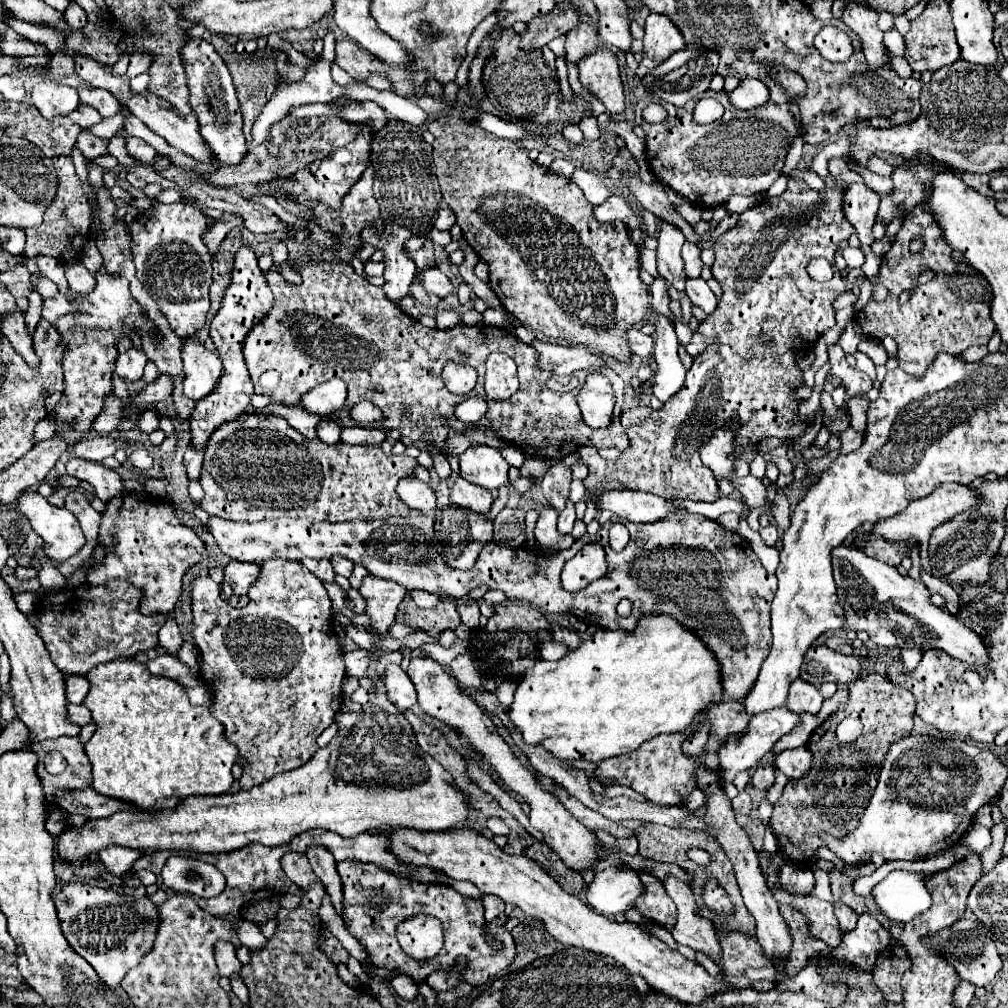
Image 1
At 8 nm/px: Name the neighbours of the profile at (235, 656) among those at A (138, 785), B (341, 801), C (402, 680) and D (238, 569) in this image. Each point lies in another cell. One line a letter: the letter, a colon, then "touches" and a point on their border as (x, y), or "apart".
A: touches (225, 732)
B: touches (281, 772)
C: apart
D: touches (253, 581)

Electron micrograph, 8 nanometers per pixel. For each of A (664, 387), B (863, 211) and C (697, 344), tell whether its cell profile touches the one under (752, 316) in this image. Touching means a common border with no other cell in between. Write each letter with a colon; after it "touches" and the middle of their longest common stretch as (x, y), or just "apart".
A: touches (679, 389)
B: touches (843, 211)
C: touches (706, 346)

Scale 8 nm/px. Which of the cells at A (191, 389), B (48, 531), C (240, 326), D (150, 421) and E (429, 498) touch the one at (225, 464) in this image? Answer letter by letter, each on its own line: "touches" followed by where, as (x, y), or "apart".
A: apart
B: apart
C: touches (223, 423)
D: apart
E: touches (399, 496)

